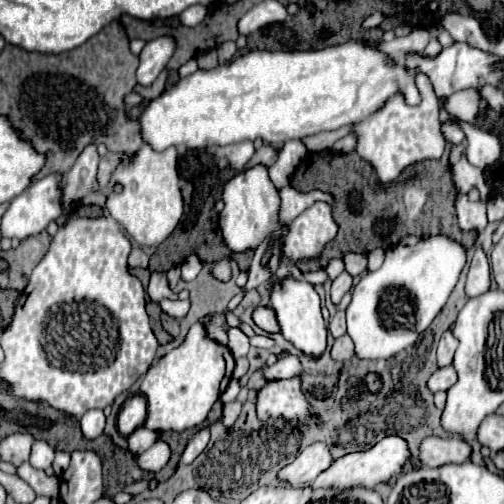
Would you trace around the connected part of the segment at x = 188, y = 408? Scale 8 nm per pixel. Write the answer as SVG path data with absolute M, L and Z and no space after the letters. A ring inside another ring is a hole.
M201 324L191 326L187 338L151 366L141 382L139 390L147 400L147 418L143 426L155 432L181 432L203 424L211 406L227 388L233 368L235 362L229 348L207 338Z

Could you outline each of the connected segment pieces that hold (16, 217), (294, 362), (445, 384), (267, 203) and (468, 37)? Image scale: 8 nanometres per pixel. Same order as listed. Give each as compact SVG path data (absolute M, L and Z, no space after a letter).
M45 176L13 198L1 218L1 236L23 240L43 232L51 220L57 220L63 214L59 206L59 180L61 176Z
M289 356L289 358L279 358L271 368L265 368L263 374L267 380L279 380L279 378L289 378L289 376L297 376L303 370L301 362L297 356Z
M445 366L445 368L439 368L435 374L429 376L427 388L435 394L435 392L441 392L441 390L449 390L455 382L457 382L455 368L453 366Z
M255 164L251 168L237 172L223 188L223 202L225 202L225 208L219 214L219 226L223 232L223 240L227 242L231 252L239 254L239 252L247 252L247 250L257 250L265 240L269 240L265 256L263 256L263 264L269 264L273 254L279 254L281 262L289 262L281 256L281 246L283 246L283 238L285 238L283 228L289 224L283 224L279 220L281 198L279 198L275 184L269 178L267 166Z
M447 12L441 18L441 26L453 36L453 40L465 40L467 44L473 44L477 48L491 50L491 42L481 30L481 24L473 16L463 16L457 12Z

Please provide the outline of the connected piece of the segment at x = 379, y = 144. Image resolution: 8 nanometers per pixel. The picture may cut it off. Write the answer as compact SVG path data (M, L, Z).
M417 76L417 86L421 88L423 96L419 106L407 106L401 96L393 96L393 100L389 100L381 112L375 112L369 116L369 120L355 124L359 134L357 154L373 164L381 182L395 180L409 164L427 158L441 158L445 152L445 140L439 130L439 100L433 96L433 88L429 88L429 80L425 80L425 76Z

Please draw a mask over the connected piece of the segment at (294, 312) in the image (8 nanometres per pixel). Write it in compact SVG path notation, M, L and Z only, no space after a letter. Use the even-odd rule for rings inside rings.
M285 276L283 280L277 280L271 284L271 302L269 306L275 310L281 334L285 340L289 340L295 348L299 348L305 354L321 356L327 344L327 324L321 316L321 300L313 286L305 280L295 280L291 276Z

